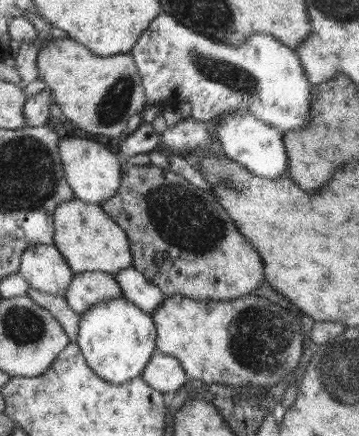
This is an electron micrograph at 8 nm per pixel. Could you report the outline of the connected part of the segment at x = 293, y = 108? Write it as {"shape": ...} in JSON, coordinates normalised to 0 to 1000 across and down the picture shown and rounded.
{"shape":[[[451,28],[432,37],[418,60],[396,73],[362,124],[396,181],[409,245],[496,243],[507,232],[526,232],[535,268],[557,278],[596,273],[613,259],[691,257],[788,305],[864,289],[869,202],[877,193],[852,177],[825,115],[786,101],[786,94],[760,83],[713,78],[663,106],[624,101],[557,73],[540,73],[540,67],[518,57],[496,55],[482,37]]]}

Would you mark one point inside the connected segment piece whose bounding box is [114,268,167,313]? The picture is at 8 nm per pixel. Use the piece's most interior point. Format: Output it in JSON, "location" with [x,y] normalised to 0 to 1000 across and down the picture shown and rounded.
{"location":[382,665]}

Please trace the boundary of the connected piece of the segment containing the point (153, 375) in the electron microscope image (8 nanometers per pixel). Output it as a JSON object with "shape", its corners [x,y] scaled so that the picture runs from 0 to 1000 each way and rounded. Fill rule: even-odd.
{"shape":[[[432,807],[418,817],[393,865],[440,899],[479,906],[529,869],[504,839],[496,821]]]}

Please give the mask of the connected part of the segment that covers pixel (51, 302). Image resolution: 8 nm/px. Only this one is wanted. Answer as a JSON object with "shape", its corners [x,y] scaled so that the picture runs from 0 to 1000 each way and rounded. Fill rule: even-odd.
{"shape":[[[86,661],[72,674],[81,683],[100,693],[114,706],[125,706],[162,734],[173,755],[184,761],[187,773],[201,787],[212,787],[220,771],[220,739],[226,720],[206,713],[178,681],[148,679],[103,663]]]}

